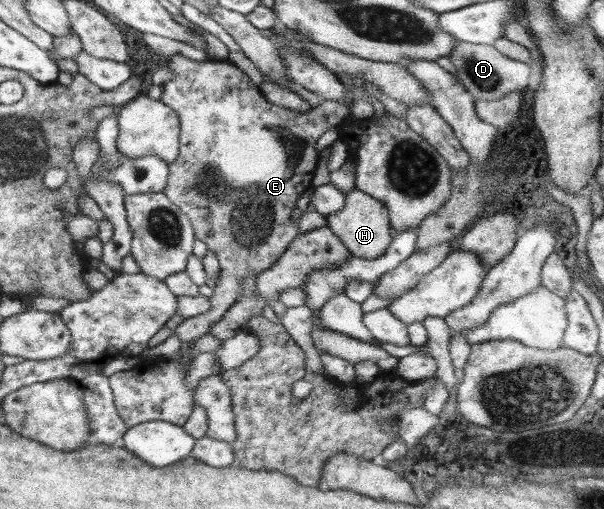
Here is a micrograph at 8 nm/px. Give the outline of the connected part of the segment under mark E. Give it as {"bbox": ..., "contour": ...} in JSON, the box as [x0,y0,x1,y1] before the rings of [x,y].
{"bbox":[160,54,364,344],"contour":[[[174,54],[168,67],[176,76],[166,82],[160,100],[178,115],[180,125],[179,155],[169,164],[169,177],[163,193],[190,219],[195,238],[207,244],[218,259],[219,276],[208,312],[184,319],[174,330],[182,344],[198,339],[219,321],[240,297],[241,282],[249,274],[270,268],[299,234],[299,223],[292,220],[300,196],[311,188],[319,156],[316,141],[327,131],[338,127],[349,116],[353,89],[363,87],[364,75],[352,77],[353,86],[346,88],[342,101],[324,100],[306,114],[296,114],[284,106],[272,104],[260,93],[252,80],[229,60],[195,61]]]}

